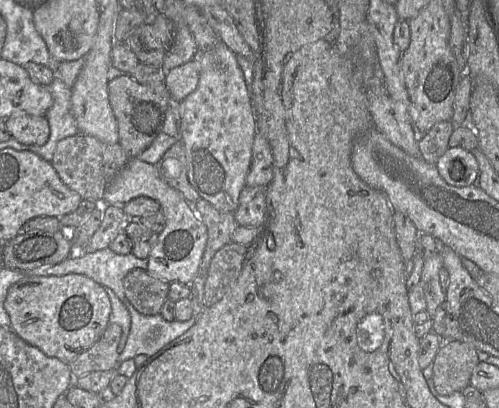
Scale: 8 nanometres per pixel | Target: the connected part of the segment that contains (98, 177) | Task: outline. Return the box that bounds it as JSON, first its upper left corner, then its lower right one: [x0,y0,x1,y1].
[50,134,129,205]

